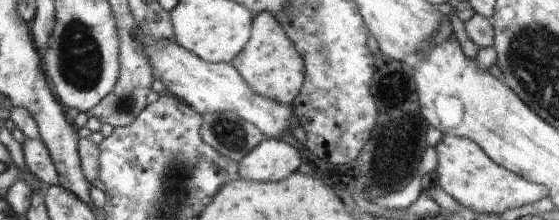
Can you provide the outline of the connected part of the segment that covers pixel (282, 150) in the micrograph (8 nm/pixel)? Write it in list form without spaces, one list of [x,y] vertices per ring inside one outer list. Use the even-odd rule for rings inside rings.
[[[266,138],[239,166],[239,177],[260,182],[278,182],[298,171],[302,160],[293,146],[279,139]]]

